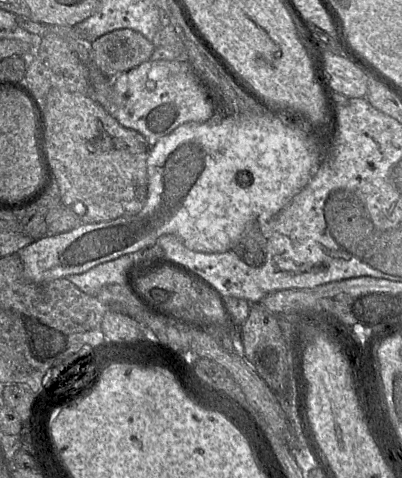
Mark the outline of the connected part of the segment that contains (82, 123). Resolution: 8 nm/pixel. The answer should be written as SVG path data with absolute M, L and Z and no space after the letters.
M66 89L48 92L45 106L40 103L40 119L43 144L61 204L76 214L83 225L132 216L142 210L148 191L147 158L150 152L150 145L143 135L122 126L91 96Z

